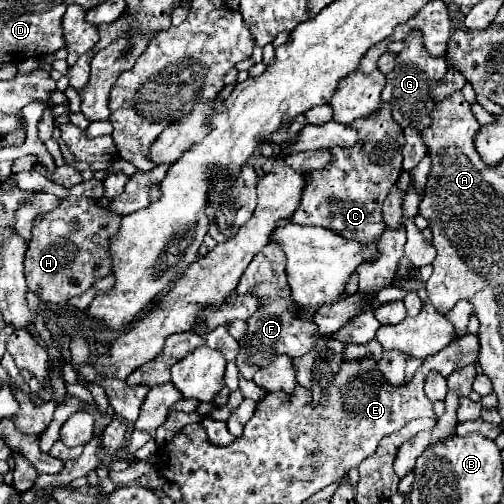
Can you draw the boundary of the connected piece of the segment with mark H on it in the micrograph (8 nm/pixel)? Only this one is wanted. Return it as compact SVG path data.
M66 196L58 208L40 214L34 220L32 240L28 242L24 260L24 276L30 292L46 304L64 304L68 298L86 292L96 280L108 274L110 256L106 246L118 226L120 216L96 206L86 196Z

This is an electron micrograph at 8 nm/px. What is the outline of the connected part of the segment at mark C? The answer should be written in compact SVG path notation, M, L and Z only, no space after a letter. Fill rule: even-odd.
M382 104L380 112L356 120L352 126L360 132L358 144L352 148L330 148L334 160L324 170L314 170L310 174L292 222L322 226L346 240L372 244L386 228L382 220L382 202L402 172L404 134L392 120L390 104Z

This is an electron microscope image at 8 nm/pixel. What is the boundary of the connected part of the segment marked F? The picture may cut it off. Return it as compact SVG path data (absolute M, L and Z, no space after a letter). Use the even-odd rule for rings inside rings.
M270 242L248 264L248 268L242 274L240 284L236 288L238 298L252 292L252 296L256 296L260 300L258 310L248 318L248 330L240 338L240 352L238 352L238 358L236 358L236 366L240 370L240 376L244 376L246 380L252 380L254 374L260 368L272 364L272 360L276 356L280 356L280 354L288 354L292 358L304 356L304 352L308 352L312 348L312 344L316 342L314 322L292 314L294 302L290 300L288 294L286 296L282 294L282 292L286 292L284 288L288 288L286 274L284 274L284 252L280 248L276 248L276 244ZM292 344L294 344L294 350L290 350Z

